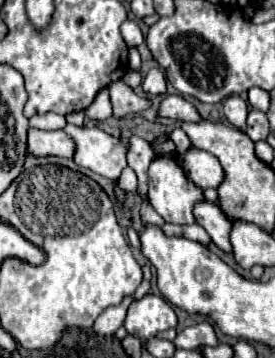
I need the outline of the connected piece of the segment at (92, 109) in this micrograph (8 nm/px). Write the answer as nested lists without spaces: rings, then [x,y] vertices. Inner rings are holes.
[[[101,89],[101,93],[97,93],[95,101],[85,109],[89,119],[109,119],[111,117],[111,101],[109,101],[109,89]]]

